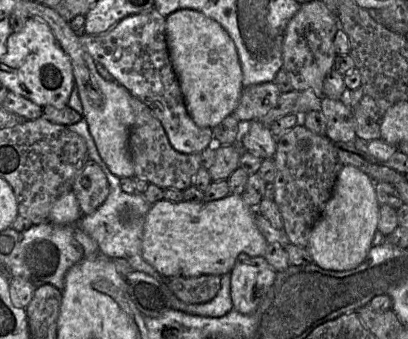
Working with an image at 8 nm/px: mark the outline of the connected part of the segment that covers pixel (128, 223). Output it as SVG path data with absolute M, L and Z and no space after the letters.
M83 117L77 123L67 126L67 128L85 140L89 159L95 161L102 168L109 184L109 194L104 203L93 213L83 215L77 223L78 228L97 243L102 255L109 258L123 258L128 261L134 270L159 278L160 275L154 267L145 261L142 255L144 223L152 204L146 201L143 193L128 194L121 189L120 178L112 174L102 161L89 132L87 121Z

